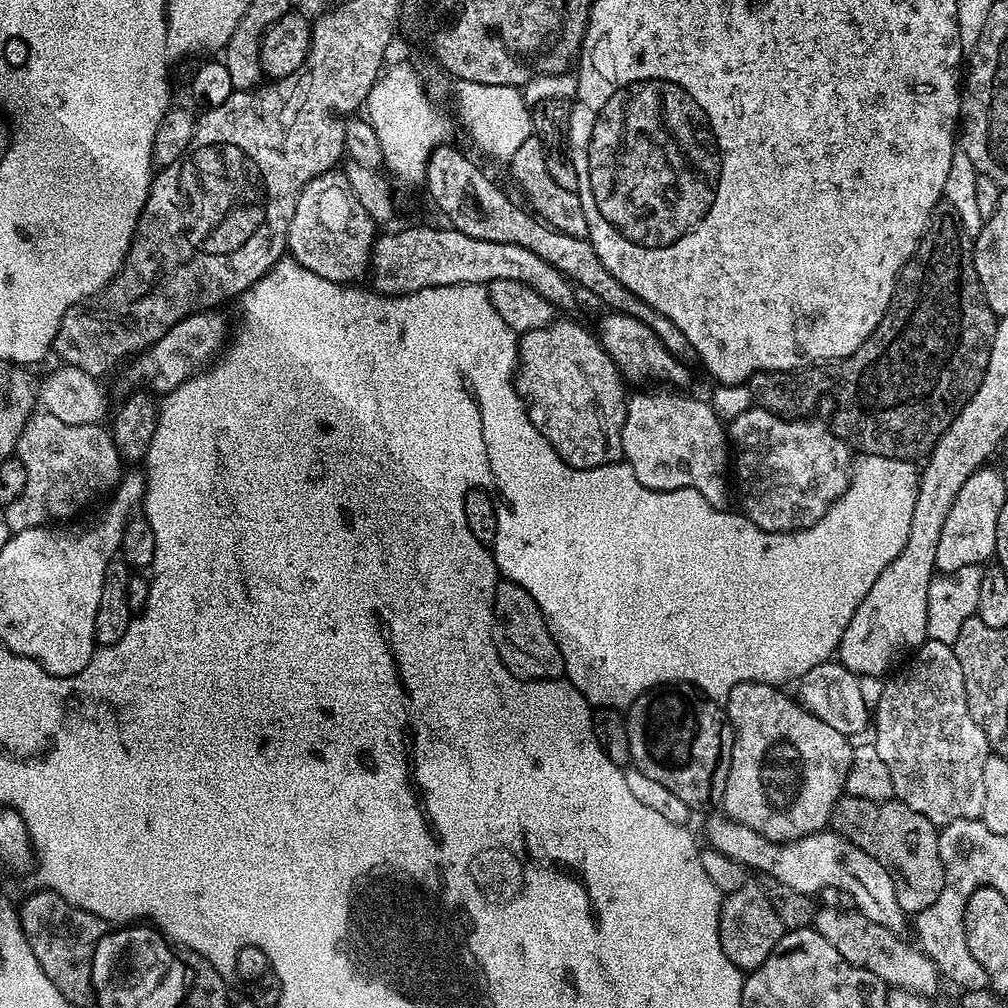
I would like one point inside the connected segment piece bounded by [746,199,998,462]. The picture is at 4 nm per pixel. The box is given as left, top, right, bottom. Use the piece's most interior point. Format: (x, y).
(894, 397)

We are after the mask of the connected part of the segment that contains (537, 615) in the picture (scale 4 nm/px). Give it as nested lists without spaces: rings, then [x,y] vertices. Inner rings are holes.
[[[501,579],[496,585],[492,603],[492,623],[500,661],[519,680],[559,680],[564,676],[562,654],[544,620],[542,610],[522,586]]]

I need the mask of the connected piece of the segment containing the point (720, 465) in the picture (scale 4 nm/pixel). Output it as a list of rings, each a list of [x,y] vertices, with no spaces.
[[[668,390],[672,392],[640,392],[637,396],[634,394],[628,396],[628,409],[626,410],[626,422],[622,426],[622,450],[623,459],[634,470],[636,480],[642,482],[642,486],[653,488],[655,492],[678,492],[682,488],[693,488],[702,493],[706,502],[710,502],[716,508],[724,508],[728,500],[728,486],[730,490],[730,443],[726,435],[726,424],[721,417],[716,415],[712,409],[711,403],[707,399],[695,400],[692,396],[679,396],[679,391]]]

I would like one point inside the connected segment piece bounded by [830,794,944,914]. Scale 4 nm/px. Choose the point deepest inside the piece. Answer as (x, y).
(905, 843)

